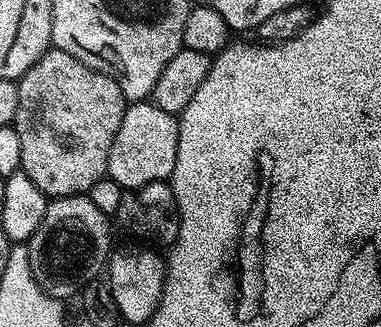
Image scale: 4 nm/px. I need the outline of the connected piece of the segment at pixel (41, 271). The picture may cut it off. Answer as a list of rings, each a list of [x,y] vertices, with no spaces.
[[[87,195],[61,196],[53,199],[48,205],[38,230],[34,230],[34,234],[26,242],[28,257],[30,258],[30,270],[36,285],[48,296],[51,296],[53,300],[64,302],[67,301],[67,296],[74,295],[76,291],[77,295],[93,283],[99,277],[96,275],[99,272],[101,275],[105,271],[110,253],[114,248],[112,232],[108,229],[108,224],[110,224],[109,217],[104,216],[102,210],[98,210],[98,206],[94,206],[94,202],[88,200]]]

